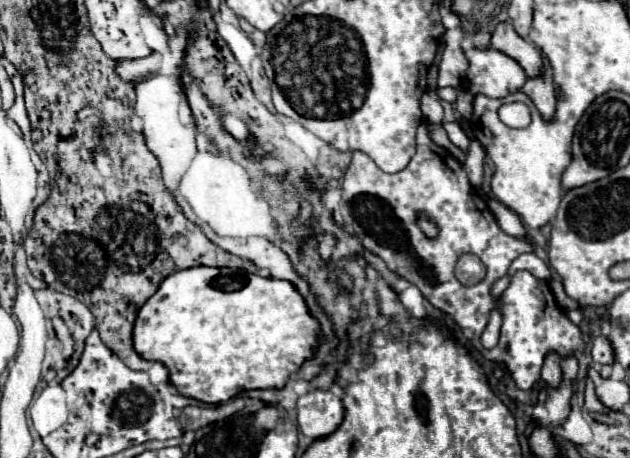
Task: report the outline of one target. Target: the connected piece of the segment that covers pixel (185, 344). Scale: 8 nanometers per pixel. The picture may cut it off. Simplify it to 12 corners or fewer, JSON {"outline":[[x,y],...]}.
{"outline":[[196,266],[134,350],[204,404],[282,388],[320,326],[286,280]]}

